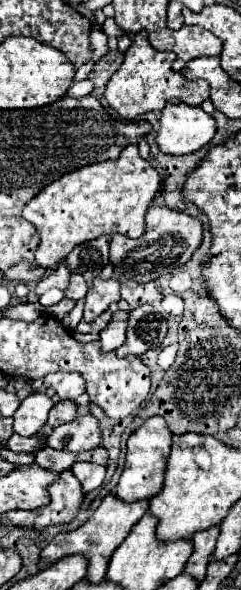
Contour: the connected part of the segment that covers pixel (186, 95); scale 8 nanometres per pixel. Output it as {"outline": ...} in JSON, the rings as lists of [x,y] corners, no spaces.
{"outline":[[[141,30],[133,36],[133,44],[125,52],[125,60],[121,68],[111,76],[105,86],[105,100],[121,118],[135,118],[145,112],[159,112],[167,104],[167,100],[187,102],[187,106],[199,106],[203,100],[209,98],[209,82],[207,80],[185,80],[181,72],[171,68],[175,60],[175,52],[161,52],[155,50],[149,40],[147,32]]]}

